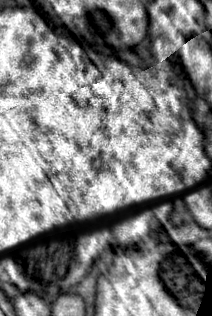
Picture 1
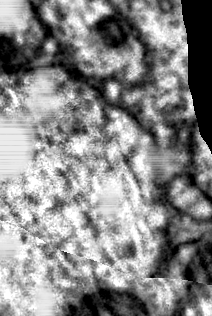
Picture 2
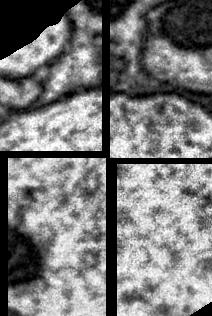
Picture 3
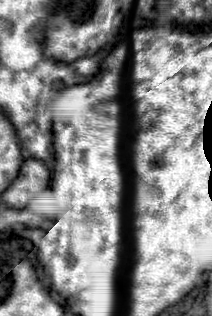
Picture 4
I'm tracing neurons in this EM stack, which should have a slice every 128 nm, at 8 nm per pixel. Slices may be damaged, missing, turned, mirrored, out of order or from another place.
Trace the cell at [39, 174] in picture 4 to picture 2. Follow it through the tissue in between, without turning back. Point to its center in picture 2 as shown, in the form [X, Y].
[182, 194]

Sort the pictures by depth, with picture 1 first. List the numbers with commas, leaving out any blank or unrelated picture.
1, 2, 4, 3

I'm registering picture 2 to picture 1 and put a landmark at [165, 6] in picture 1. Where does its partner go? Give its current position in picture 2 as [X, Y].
[60, 0]

